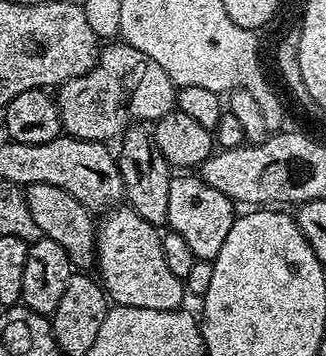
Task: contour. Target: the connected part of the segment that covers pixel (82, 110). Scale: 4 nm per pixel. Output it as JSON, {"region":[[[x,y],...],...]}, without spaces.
{"region":[[[111,42],[102,49],[99,60],[83,76],[74,76],[58,85],[57,103],[63,132],[73,138],[111,142],[122,137],[136,122],[160,120],[165,114],[176,111],[177,85],[149,58],[132,44]]]}

